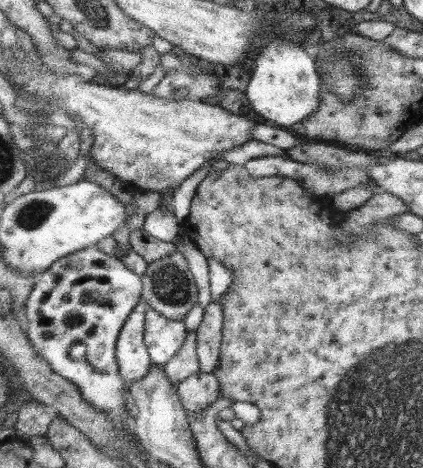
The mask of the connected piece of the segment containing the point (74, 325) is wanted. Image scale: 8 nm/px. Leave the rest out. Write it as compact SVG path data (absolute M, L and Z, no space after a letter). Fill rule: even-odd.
M96 245L66 254L44 270L34 284L22 316L28 322L28 339L37 353L64 379L72 382L82 396L104 412L117 426L133 437L132 443L140 447L133 432L134 414L127 403L130 395L126 380L114 367L115 347L134 307L142 301L143 283L121 259L100 251ZM96 339L98 349L108 353L108 373L96 371L86 359L86 345Z

